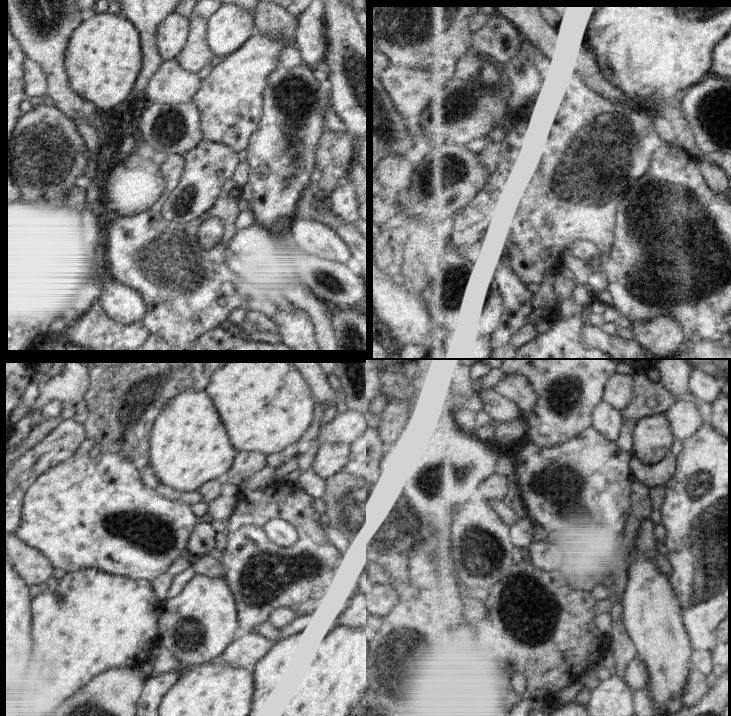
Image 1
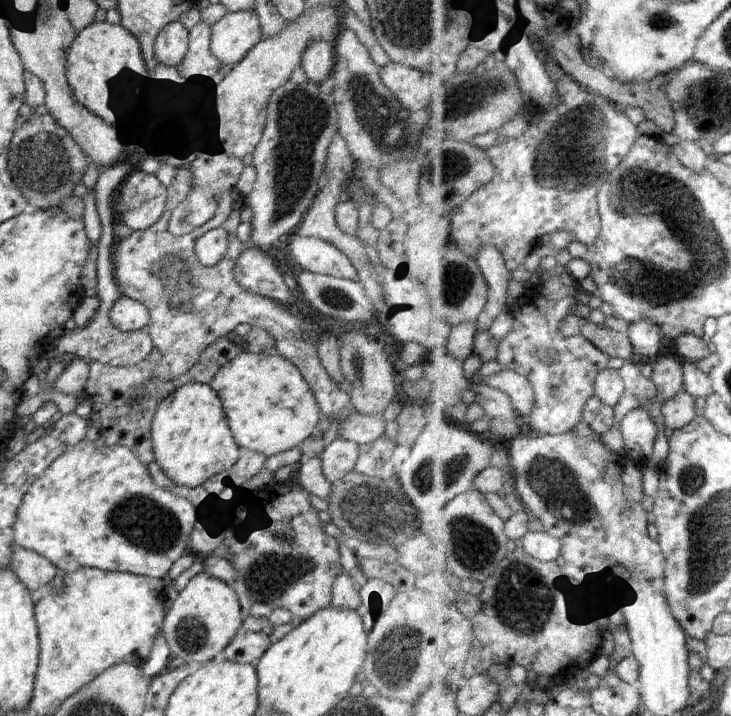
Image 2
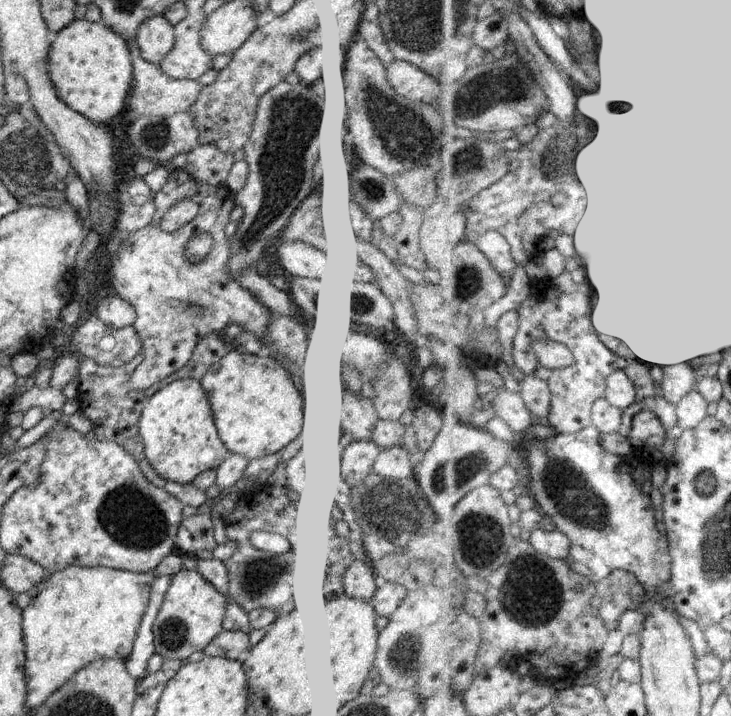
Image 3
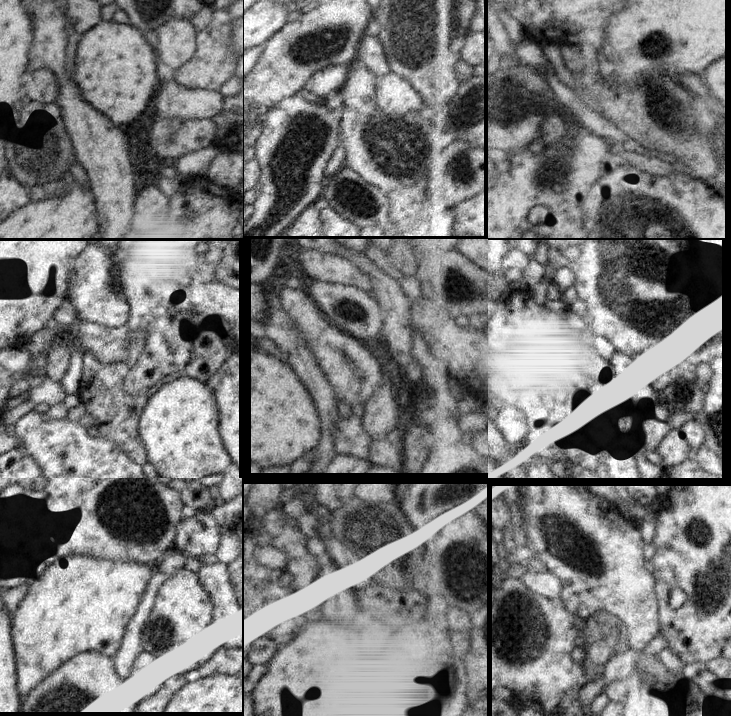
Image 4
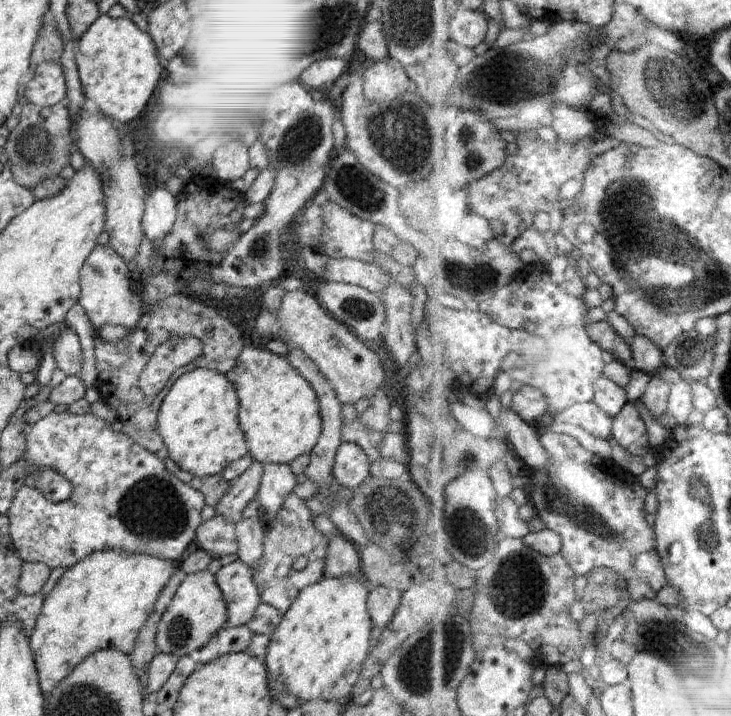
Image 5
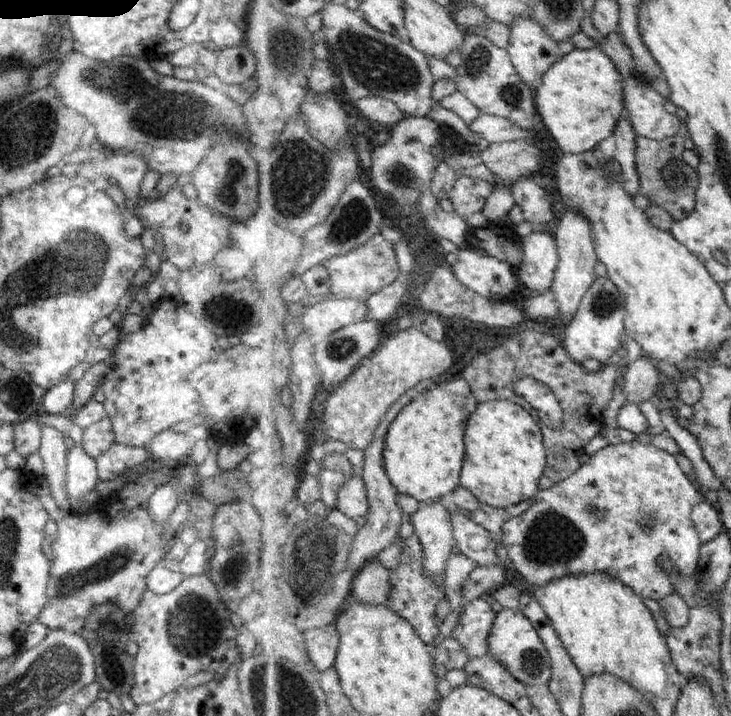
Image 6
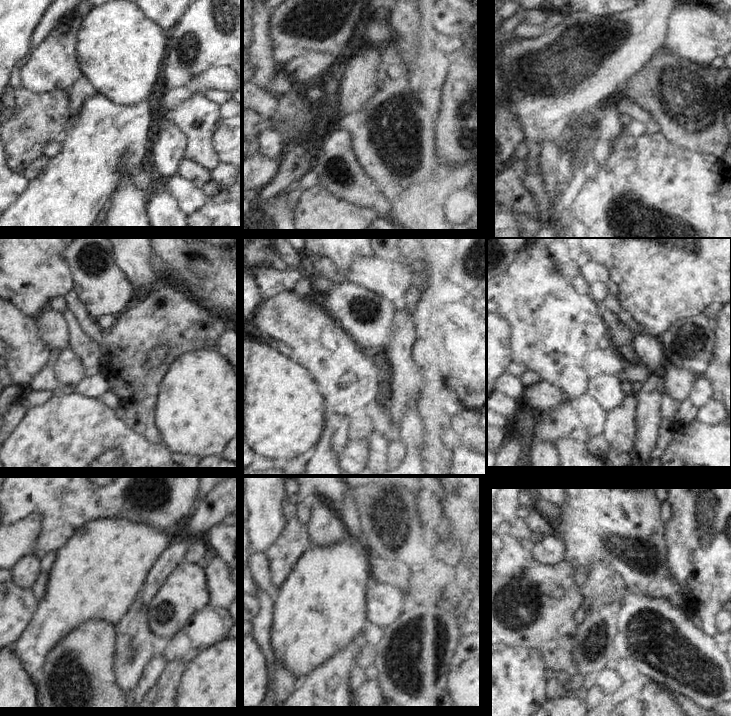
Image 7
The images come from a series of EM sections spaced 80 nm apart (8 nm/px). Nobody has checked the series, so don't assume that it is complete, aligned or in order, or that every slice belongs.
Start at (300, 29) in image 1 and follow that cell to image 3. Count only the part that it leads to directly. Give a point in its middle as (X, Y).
(313, 67)

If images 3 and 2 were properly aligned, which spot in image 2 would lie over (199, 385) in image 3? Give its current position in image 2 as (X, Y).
(214, 385)

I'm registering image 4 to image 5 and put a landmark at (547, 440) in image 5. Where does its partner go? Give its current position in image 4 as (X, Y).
(534, 470)

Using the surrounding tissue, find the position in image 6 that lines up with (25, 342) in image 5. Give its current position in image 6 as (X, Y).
(680, 375)

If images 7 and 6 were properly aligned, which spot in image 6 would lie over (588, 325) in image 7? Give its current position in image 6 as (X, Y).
(115, 377)

